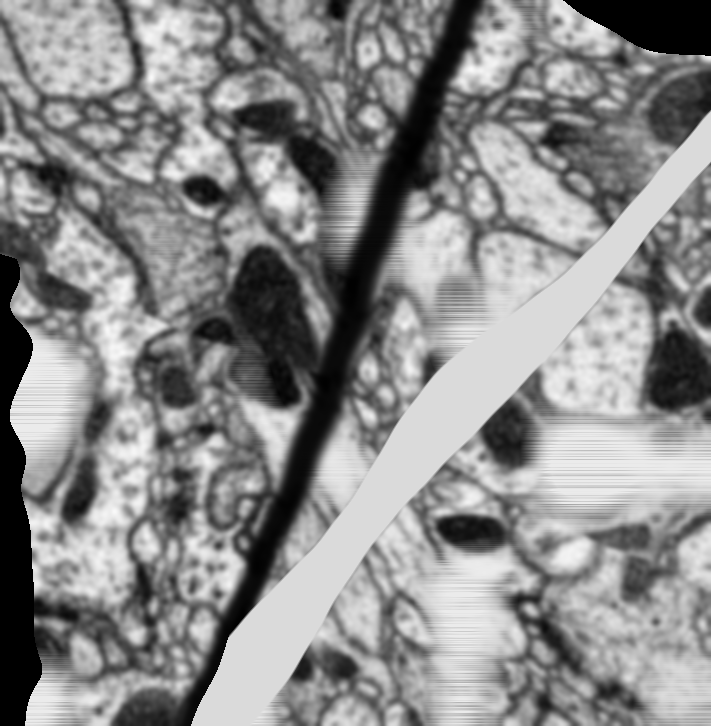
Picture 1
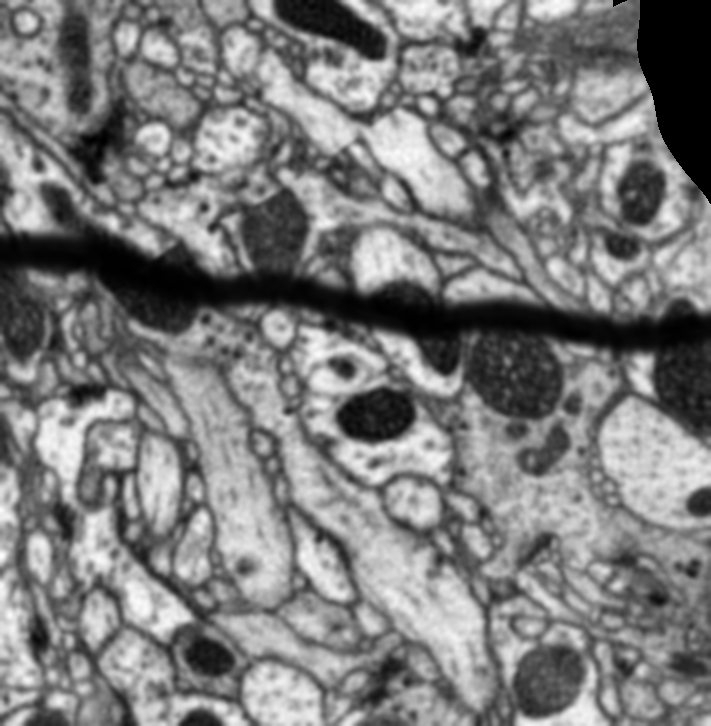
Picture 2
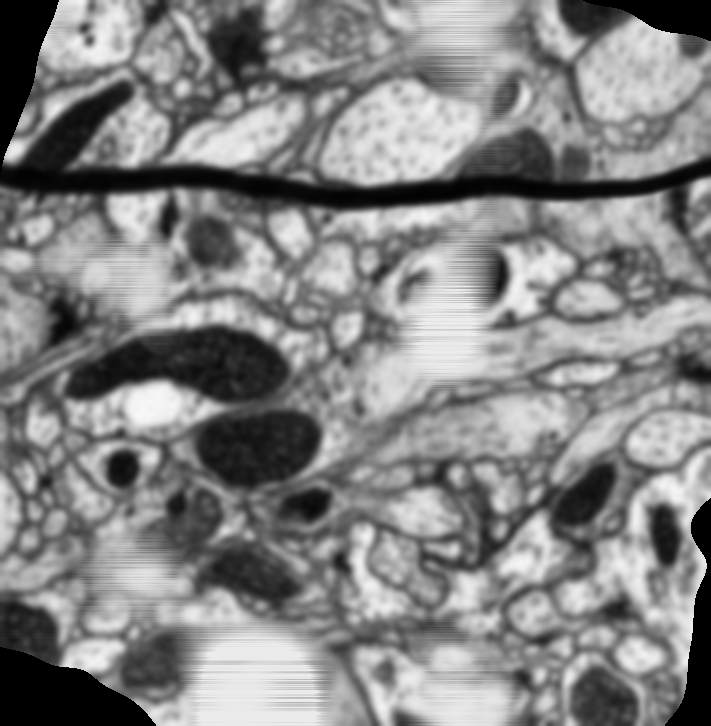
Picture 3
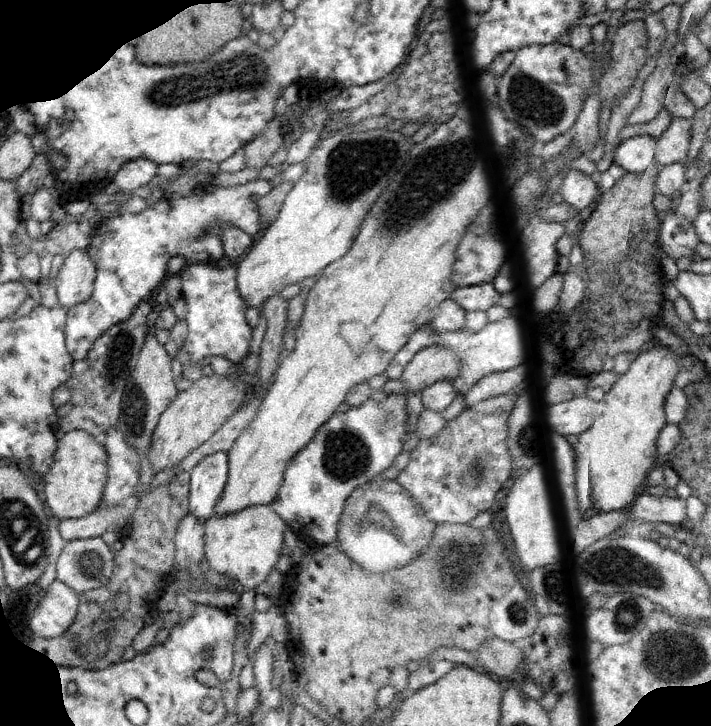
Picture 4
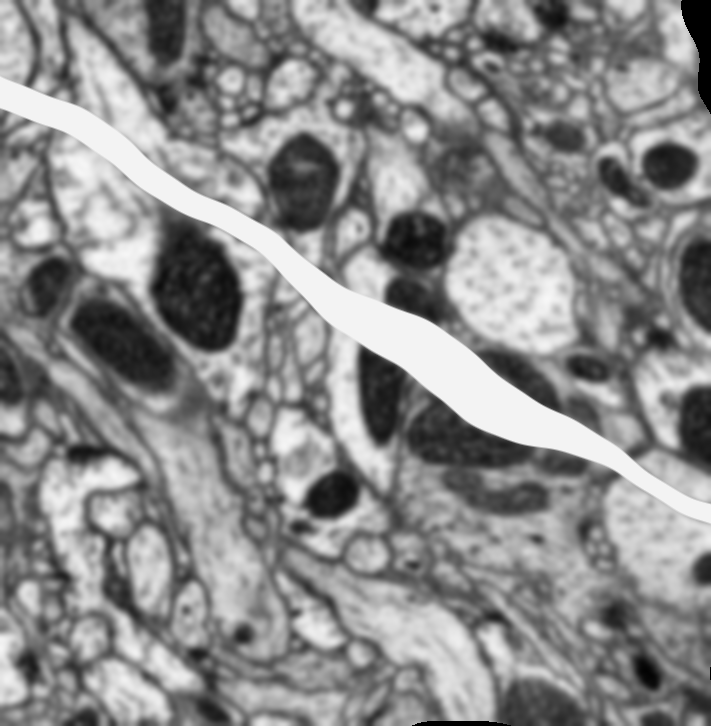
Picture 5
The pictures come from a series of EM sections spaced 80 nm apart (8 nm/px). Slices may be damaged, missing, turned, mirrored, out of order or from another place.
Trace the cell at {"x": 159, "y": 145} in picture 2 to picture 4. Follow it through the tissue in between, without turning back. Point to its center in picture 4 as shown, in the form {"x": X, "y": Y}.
{"x": 577, "y": 188}

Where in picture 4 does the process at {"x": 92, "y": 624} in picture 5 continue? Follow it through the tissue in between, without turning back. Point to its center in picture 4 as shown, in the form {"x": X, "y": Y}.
{"x": 73, "y": 282}

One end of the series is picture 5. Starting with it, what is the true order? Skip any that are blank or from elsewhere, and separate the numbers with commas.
5, 2, 3, 1, 4

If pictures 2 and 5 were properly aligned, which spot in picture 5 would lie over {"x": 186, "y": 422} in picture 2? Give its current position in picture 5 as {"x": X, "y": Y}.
{"x": 177, "y": 504}

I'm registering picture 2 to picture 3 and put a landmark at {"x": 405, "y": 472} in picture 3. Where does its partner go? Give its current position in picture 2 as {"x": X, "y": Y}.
{"x": 187, "y": 431}

